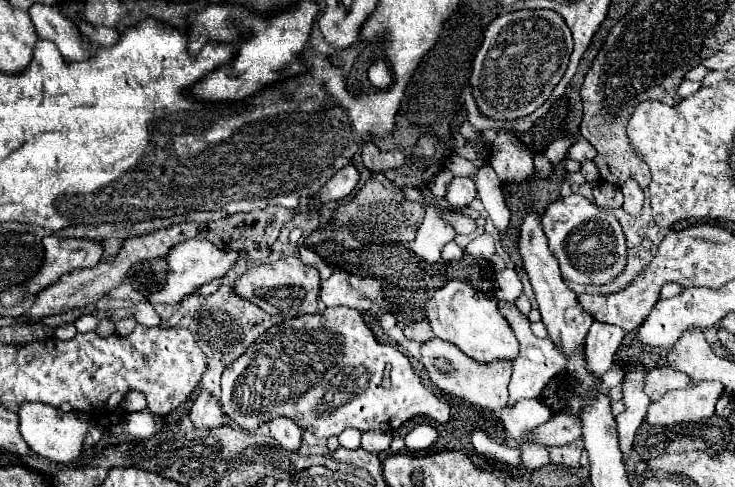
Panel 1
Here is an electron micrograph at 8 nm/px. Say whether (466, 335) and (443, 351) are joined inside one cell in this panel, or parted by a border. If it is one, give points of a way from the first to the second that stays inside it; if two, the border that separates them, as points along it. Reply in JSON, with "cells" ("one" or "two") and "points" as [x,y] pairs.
{"cells":"two","points":[[434,337],[455,344],[459,351],[482,364],[513,361]]}

